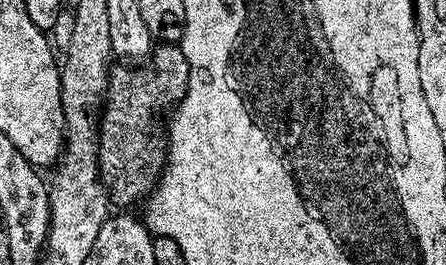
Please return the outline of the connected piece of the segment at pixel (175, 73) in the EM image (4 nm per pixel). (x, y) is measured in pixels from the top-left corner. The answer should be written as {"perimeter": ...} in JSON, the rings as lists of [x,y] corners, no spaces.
{"perimeter":[[[158,43],[153,46],[152,56],[148,63],[140,67],[127,67],[118,63],[111,68],[108,74],[108,88],[104,98],[104,108],[100,113],[98,122],[98,176],[106,186],[108,201],[114,207],[130,207],[150,196],[154,186],[162,178],[162,170],[166,168],[166,147],[168,144],[164,125],[158,122],[158,112],[161,109],[169,110],[177,106],[184,99],[188,91],[190,68],[188,59],[184,55],[181,44]]]}

